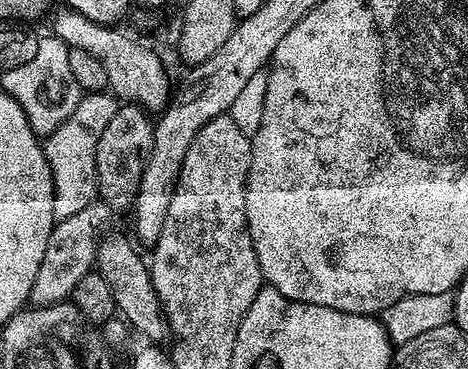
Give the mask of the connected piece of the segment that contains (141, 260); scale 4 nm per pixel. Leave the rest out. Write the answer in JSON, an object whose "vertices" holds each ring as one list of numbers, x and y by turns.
{"vertices":[[103,236,98,242,98,254,94,260,97,273,104,279,104,283,108,283,108,287,112,287,112,299,114,300,115,310,124,318,129,328,139,333,142,337,150,343,162,343,167,340,168,326,166,323,166,316,162,314,162,304,156,295,156,291,152,287,152,279,150,278,150,267,145,256,141,257,137,253,139,250,132,244,131,238,126,237,106,237]]}

